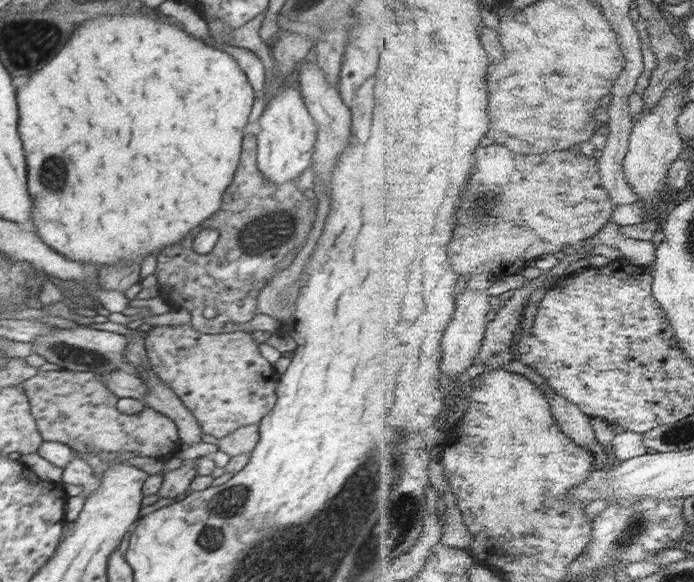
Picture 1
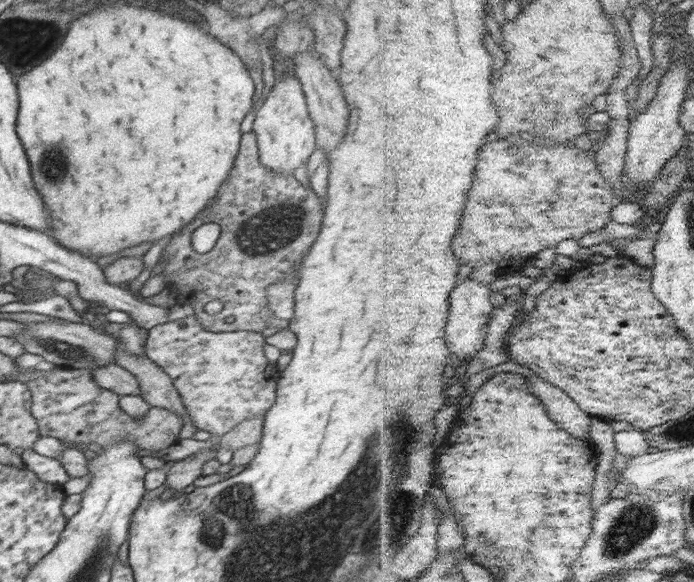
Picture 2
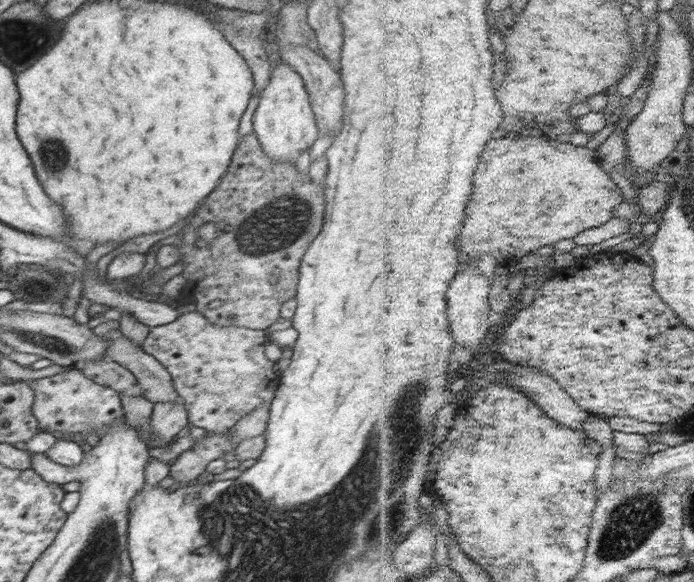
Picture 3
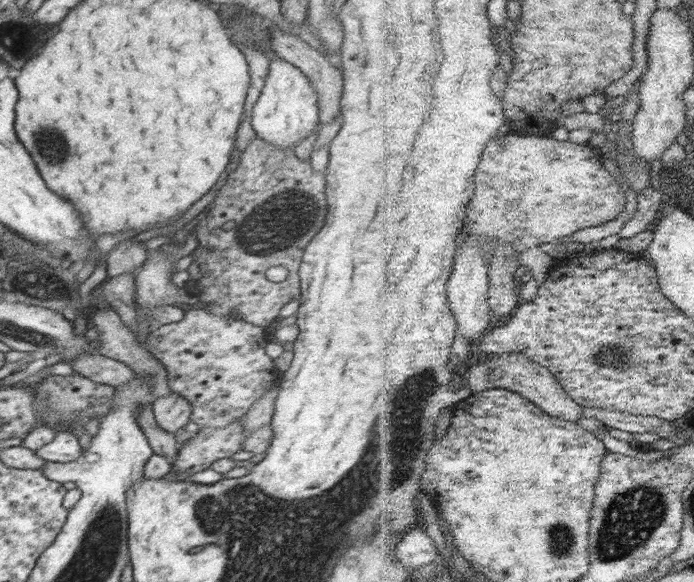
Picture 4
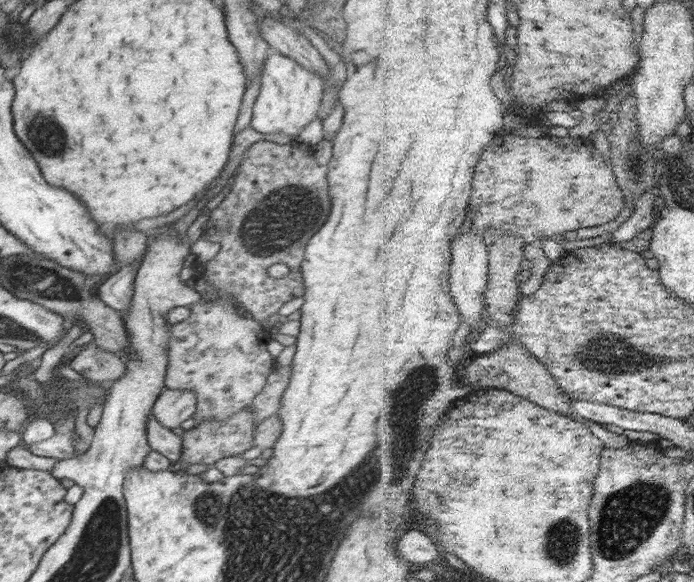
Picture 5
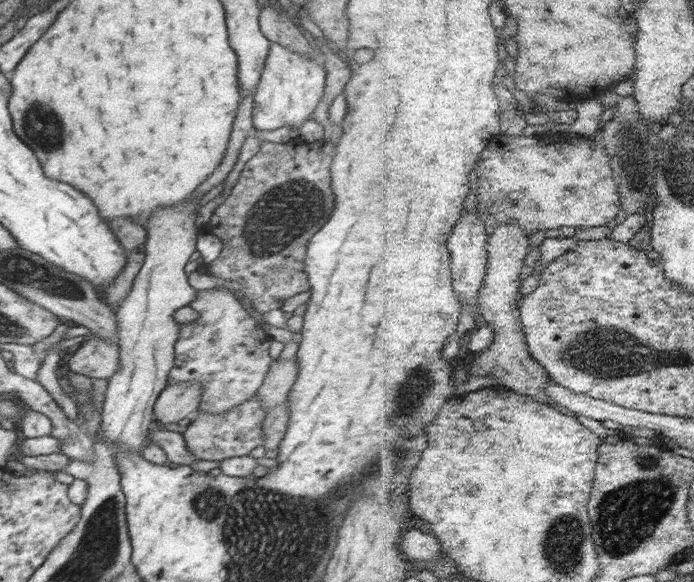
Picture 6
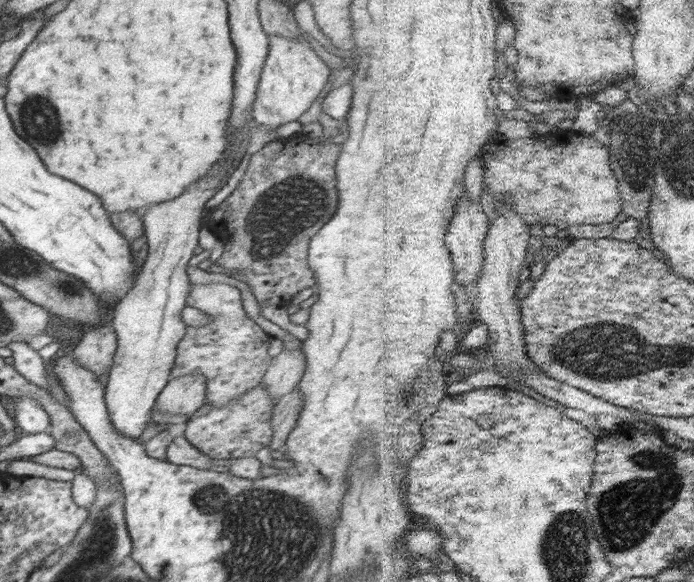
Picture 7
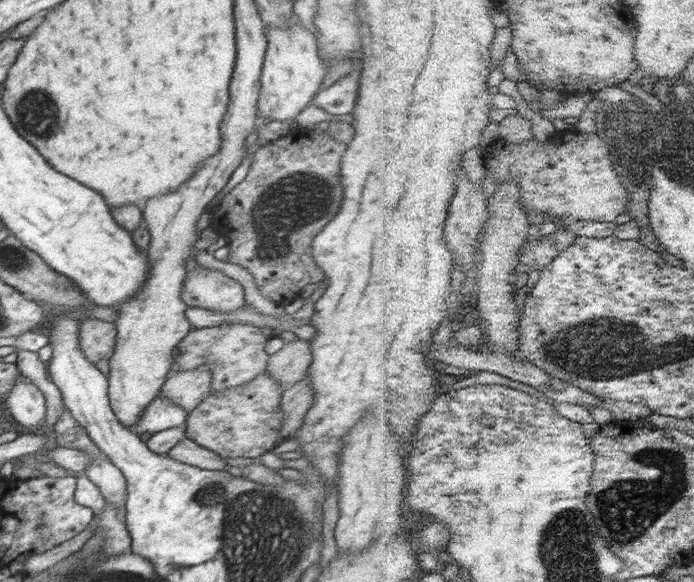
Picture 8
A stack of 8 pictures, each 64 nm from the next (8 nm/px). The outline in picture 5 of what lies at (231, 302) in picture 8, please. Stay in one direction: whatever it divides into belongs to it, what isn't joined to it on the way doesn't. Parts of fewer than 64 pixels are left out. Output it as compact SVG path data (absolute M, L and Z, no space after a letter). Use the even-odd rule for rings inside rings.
M203 296L199 305L190 310L190 318L178 324L170 325L168 338L168 368L166 368L165 388L188 389L196 395L194 417L198 422L204 419L224 420L234 413L248 407L257 394L262 391L268 375L272 373L275 359L266 345L272 339L266 325L246 316L244 312L231 304L228 299L208 299Z

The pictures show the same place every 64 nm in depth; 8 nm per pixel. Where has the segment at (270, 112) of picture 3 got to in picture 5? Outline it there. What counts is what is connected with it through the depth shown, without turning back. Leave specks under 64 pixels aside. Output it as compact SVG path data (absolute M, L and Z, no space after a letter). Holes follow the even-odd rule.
M271 51L260 76L260 92L253 106L251 128L264 134L284 133L296 139L304 127L318 117L324 96L322 75L278 51Z

